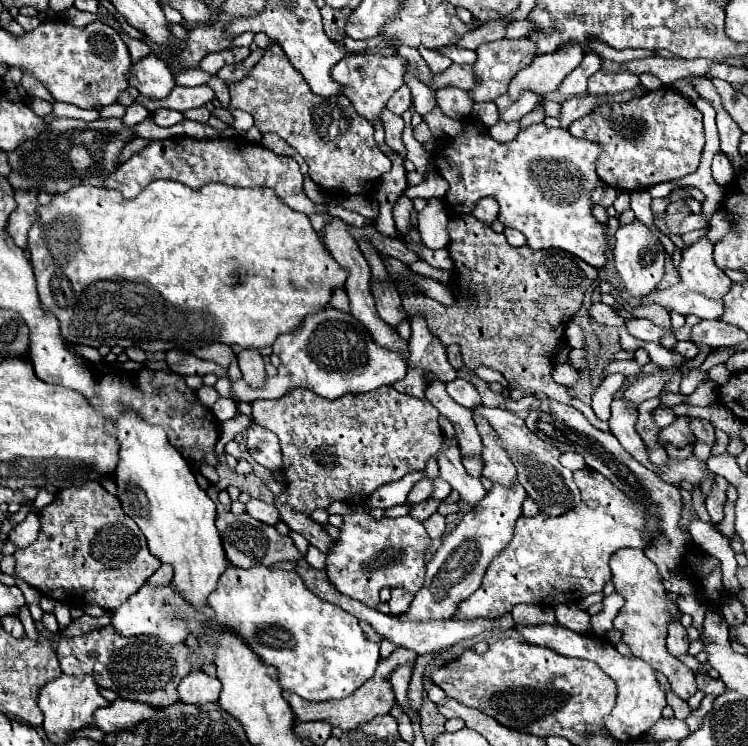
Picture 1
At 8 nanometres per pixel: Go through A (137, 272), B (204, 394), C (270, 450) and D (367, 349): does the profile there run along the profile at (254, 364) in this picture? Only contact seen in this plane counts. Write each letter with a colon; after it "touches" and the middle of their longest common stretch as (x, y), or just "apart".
A: touches (251, 348)
B: apart
C: apart
D: touches (252, 387)

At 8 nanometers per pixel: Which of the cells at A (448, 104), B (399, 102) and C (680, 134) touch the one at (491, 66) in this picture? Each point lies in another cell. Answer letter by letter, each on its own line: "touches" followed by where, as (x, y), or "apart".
A: touches (471, 96)
B: apart
C: apart

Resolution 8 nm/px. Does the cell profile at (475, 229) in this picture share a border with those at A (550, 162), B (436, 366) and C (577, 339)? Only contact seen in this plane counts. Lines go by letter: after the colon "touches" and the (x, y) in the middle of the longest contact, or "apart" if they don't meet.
A: touches (566, 252)
B: touches (428, 327)
C: touches (564, 331)

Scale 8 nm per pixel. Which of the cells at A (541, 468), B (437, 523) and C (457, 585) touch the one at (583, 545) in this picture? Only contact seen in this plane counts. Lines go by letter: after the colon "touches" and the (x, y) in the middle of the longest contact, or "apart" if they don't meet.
A: touches (573, 506)
B: apart
C: touches (488, 565)

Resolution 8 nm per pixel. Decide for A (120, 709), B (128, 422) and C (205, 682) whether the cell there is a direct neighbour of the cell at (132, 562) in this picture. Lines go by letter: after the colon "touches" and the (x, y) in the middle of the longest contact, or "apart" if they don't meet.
A: apart
B: touches (140, 530)
C: apart

